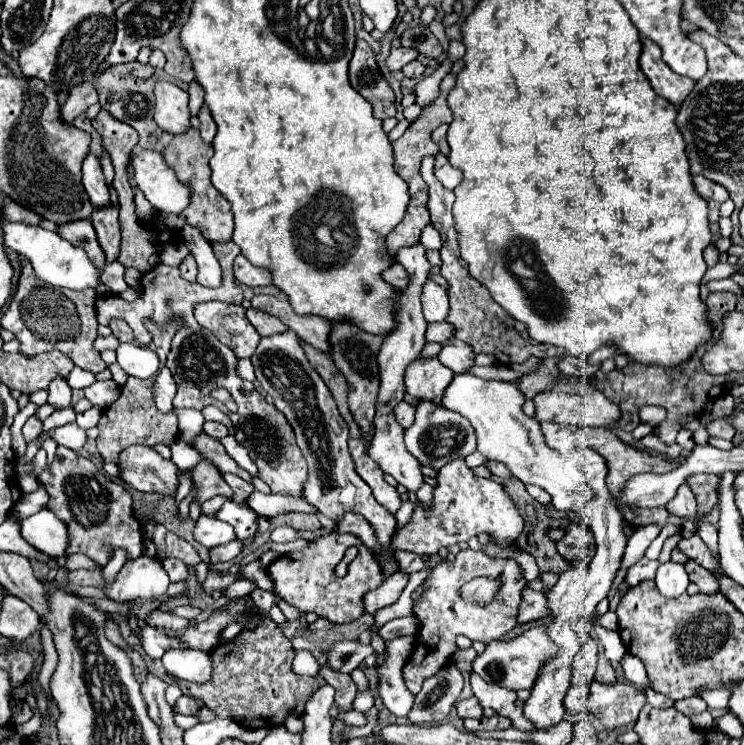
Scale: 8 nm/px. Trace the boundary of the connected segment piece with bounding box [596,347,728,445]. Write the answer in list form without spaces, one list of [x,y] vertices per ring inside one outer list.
[[[698,347],[690,359],[686,359],[684,363],[680,363],[674,369],[664,369],[660,365],[642,365],[638,361],[630,361],[624,369],[614,369],[608,375],[598,373],[596,387],[606,397],[618,397],[618,399],[612,399],[612,401],[618,403],[620,411],[624,411],[624,419],[620,419],[620,427],[624,431],[634,429],[634,425],[638,423],[638,409],[642,405],[660,405],[660,407],[664,407],[668,411],[668,417],[656,427],[654,433],[664,443],[670,445],[670,443],[674,443],[676,433],[682,429],[680,423],[678,423],[678,419],[682,415],[686,417],[688,413],[702,411],[702,407],[708,401],[712,401],[714,397],[718,397],[720,393],[724,393],[728,389],[728,377],[718,377],[718,375],[710,375],[708,371],[704,371],[704,367],[700,363],[702,355],[704,355],[704,347]]]

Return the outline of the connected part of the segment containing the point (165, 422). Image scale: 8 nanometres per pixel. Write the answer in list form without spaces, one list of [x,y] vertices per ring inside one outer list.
[[[152,379],[150,381],[126,381],[126,385],[122,385],[122,393],[120,397],[114,401],[114,405],[106,407],[102,411],[100,417],[100,437],[98,441],[98,451],[104,457],[106,463],[118,463],[118,455],[136,443],[154,447],[158,443],[164,445],[172,445],[176,441],[178,435],[178,417],[174,411],[170,413],[160,413],[154,405],[154,395],[152,395]]]

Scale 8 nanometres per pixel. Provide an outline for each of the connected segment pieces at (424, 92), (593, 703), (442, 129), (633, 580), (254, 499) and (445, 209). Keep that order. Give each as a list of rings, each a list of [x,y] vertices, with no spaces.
[[[442,61],[442,63],[438,65],[438,69],[436,69],[430,77],[424,77],[424,79],[416,85],[416,103],[418,103],[420,107],[432,103],[432,101],[438,97],[438,85],[440,85],[440,81],[444,79],[444,75],[450,73],[450,65],[452,65],[452,63]]]
[[[594,681],[590,697],[586,699],[588,711],[600,717],[606,729],[622,729],[636,723],[640,707],[644,707],[646,695],[628,683],[604,685]]]
[[[440,125],[440,127],[438,127],[438,129],[434,129],[434,133],[432,133],[432,139],[438,143],[438,147],[440,147],[440,153],[442,153],[442,155],[448,155],[446,131],[448,131],[448,125]]]
[[[640,559],[636,565],[632,565],[630,569],[628,569],[628,573],[626,573],[626,583],[630,585],[630,587],[634,587],[634,585],[638,585],[640,581],[644,581],[644,579],[654,579],[656,577],[656,569],[658,569],[658,561],[650,561],[650,559]]]
[[[258,489],[252,491],[248,497],[248,505],[262,517],[276,517],[280,513],[290,513],[290,511],[302,511],[302,513],[316,513],[316,509],[306,501],[306,499],[292,499],[284,495],[266,495],[260,493]]]
[[[424,157],[422,159],[422,169],[420,169],[422,179],[428,183],[430,187],[430,201],[428,201],[428,211],[430,211],[430,219],[432,225],[438,229],[440,237],[442,237],[442,271],[440,275],[448,281],[448,295],[450,295],[450,313],[448,313],[448,323],[452,323],[456,327],[456,337],[466,341],[468,345],[474,347],[476,353],[490,353],[498,359],[500,363],[500,353],[508,355],[512,363],[522,363],[528,357],[554,357],[554,355],[564,355],[564,349],[552,347],[552,345],[530,345],[526,339],[522,339],[516,329],[514,329],[514,319],[500,309],[494,299],[490,297],[490,291],[478,283],[476,279],[472,279],[472,275],[468,273],[468,265],[466,261],[460,257],[460,247],[458,247],[458,231],[454,229],[454,217],[452,217],[452,203],[454,203],[454,193],[450,189],[446,189],[436,177],[434,177],[434,157]]]

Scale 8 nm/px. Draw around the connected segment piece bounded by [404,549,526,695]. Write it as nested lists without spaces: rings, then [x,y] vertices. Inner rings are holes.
[[[466,549],[466,551],[460,551],[454,561],[442,561],[432,571],[432,575],[428,577],[426,583],[430,587],[428,595],[424,597],[424,603],[420,603],[420,607],[416,607],[416,617],[422,623],[422,631],[418,633],[416,647],[404,665],[404,681],[406,681],[408,691],[414,695],[420,693],[422,683],[428,677],[436,675],[446,663],[450,663],[448,659],[458,649],[458,645],[456,645],[458,635],[466,635],[472,641],[490,643],[494,639],[502,639],[508,631],[512,631],[518,625],[516,615],[518,615],[518,605],[520,605],[520,591],[524,589],[526,579],[516,561],[490,559],[488,555],[484,555],[480,551]],[[476,577],[498,579],[502,583],[498,593],[494,595],[492,603],[476,605],[476,603],[460,597],[460,587],[464,583],[468,583],[468,579],[476,579]]]

